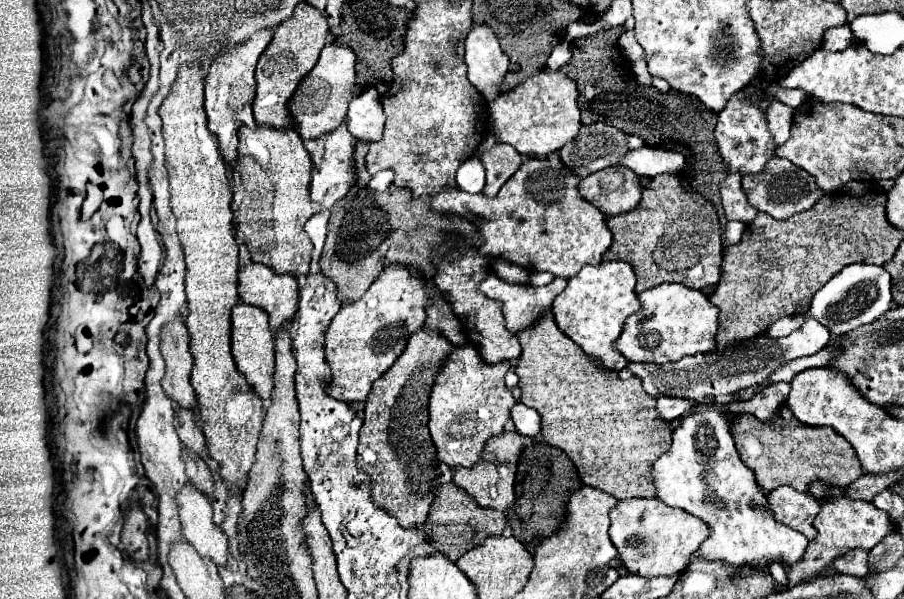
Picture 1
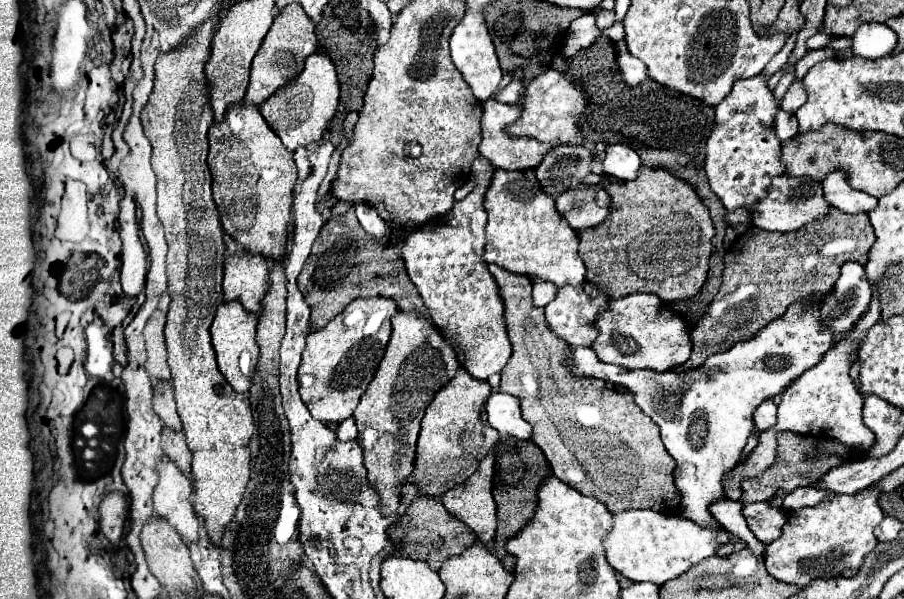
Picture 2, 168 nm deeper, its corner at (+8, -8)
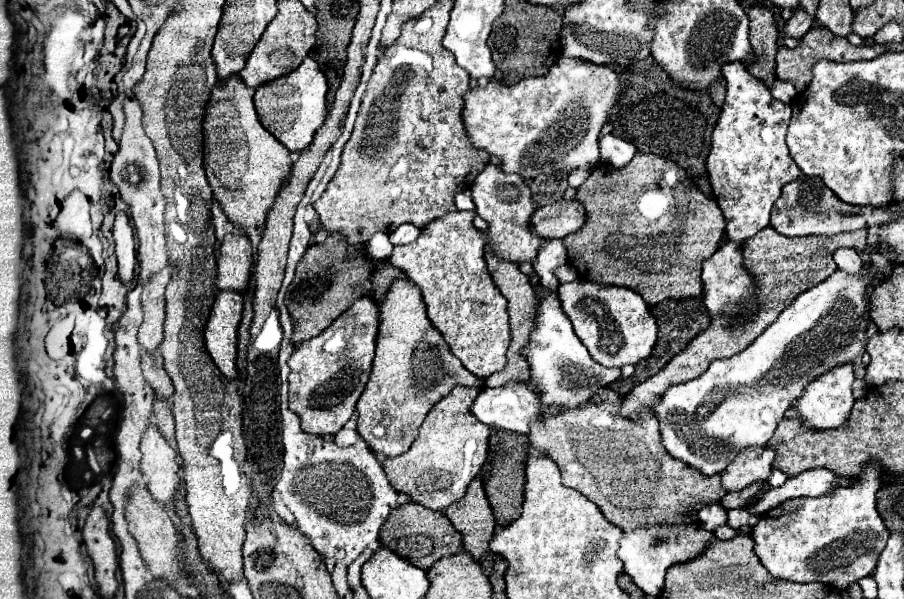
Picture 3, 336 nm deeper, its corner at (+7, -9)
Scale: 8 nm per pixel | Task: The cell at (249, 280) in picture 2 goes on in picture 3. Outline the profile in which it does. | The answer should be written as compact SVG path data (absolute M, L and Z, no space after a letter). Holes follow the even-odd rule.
M246 234L226 236L218 252L218 278L220 290L248 292L248 282L254 268L254 250Z

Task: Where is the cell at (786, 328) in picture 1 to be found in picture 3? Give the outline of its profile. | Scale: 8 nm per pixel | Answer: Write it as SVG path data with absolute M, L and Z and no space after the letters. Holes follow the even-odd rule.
M838 248L834 252L834 260L836 260L838 268L850 276L856 276L856 274L860 274L860 270L864 270L862 254L852 248Z

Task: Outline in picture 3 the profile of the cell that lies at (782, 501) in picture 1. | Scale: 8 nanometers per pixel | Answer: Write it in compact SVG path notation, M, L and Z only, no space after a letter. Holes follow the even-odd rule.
M742 508L742 510L728 510L728 526L732 526L734 530L742 528L742 526L750 526L752 518L756 514L754 512L748 512L748 508Z

